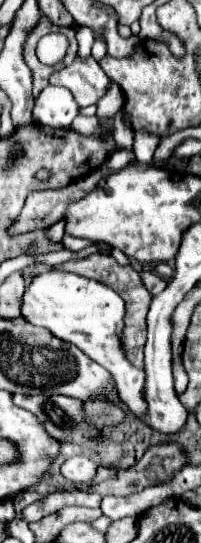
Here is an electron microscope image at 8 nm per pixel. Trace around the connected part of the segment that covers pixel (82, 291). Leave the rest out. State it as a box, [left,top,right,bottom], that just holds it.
[22,270,146,416]

